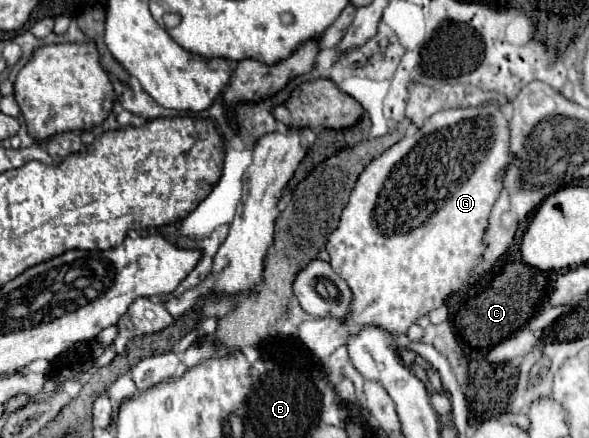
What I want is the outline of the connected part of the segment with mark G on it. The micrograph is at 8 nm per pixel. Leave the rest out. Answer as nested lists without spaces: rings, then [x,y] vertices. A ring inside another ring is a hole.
[[[496,100],[476,108],[440,110],[412,136],[390,146],[362,170],[342,210],[338,228],[326,242],[330,266],[352,290],[346,320],[316,318],[298,328],[300,342],[312,350],[316,358],[328,358],[366,326],[378,326],[392,338],[398,338],[406,334],[420,316],[440,308],[450,294],[472,280],[486,248],[484,234],[492,206],[504,188],[508,166],[516,160],[516,154],[508,148],[508,138],[508,118]]]

